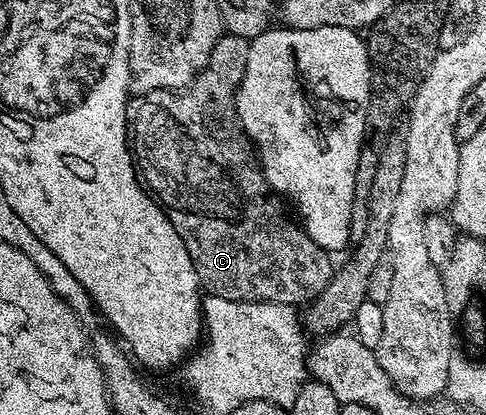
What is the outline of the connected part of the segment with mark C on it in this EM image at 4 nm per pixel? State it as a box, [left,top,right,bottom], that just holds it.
[127,32,333,307]

